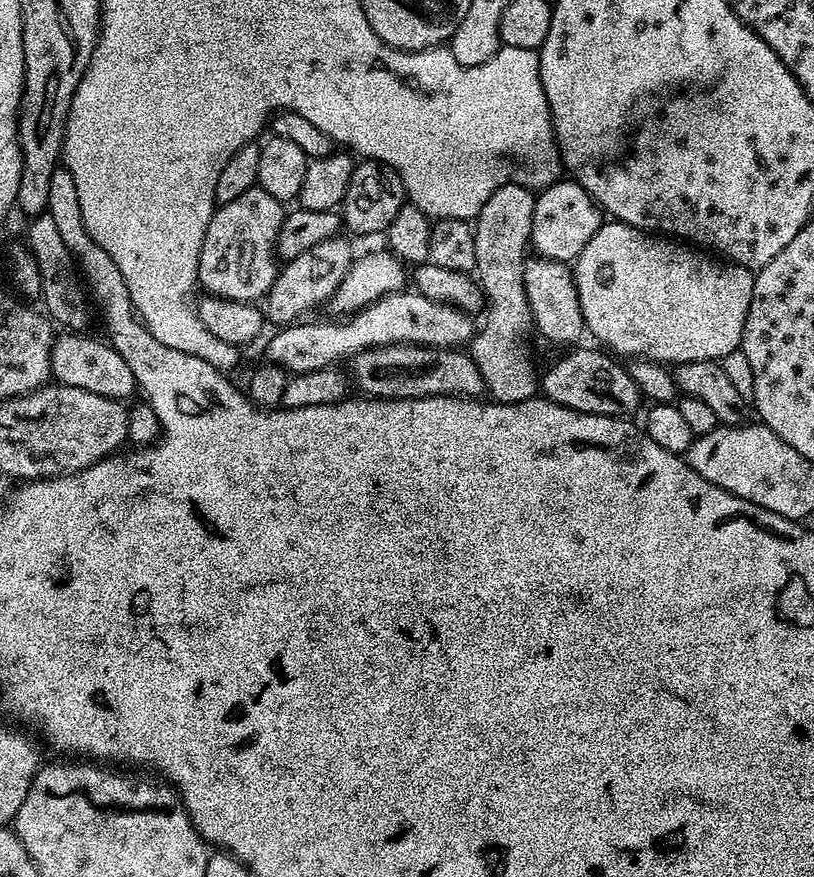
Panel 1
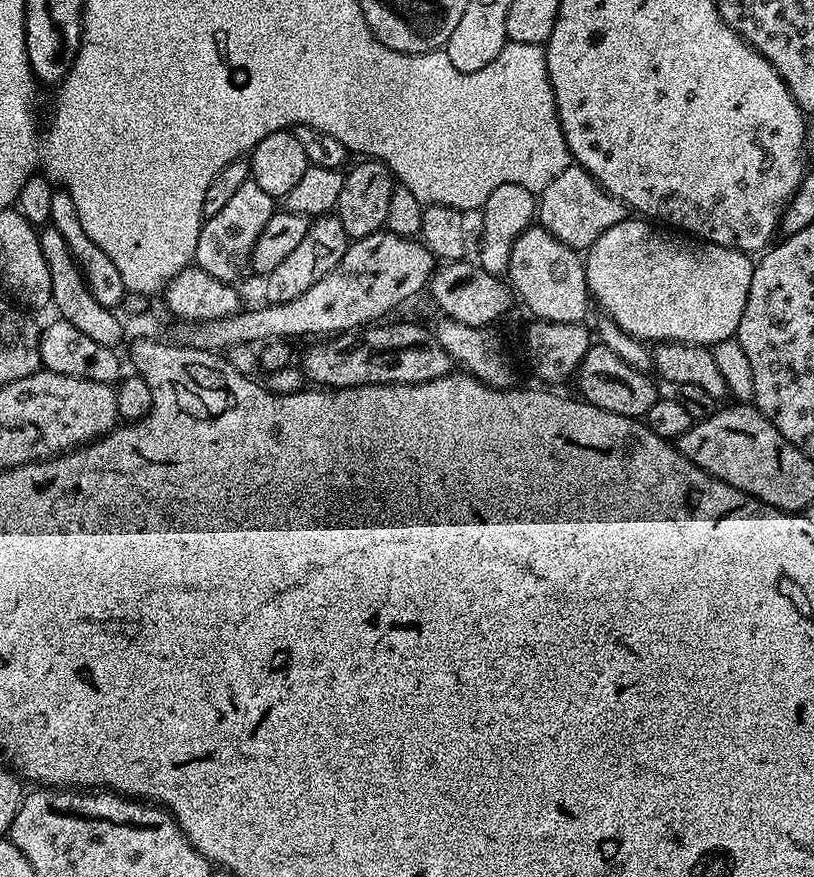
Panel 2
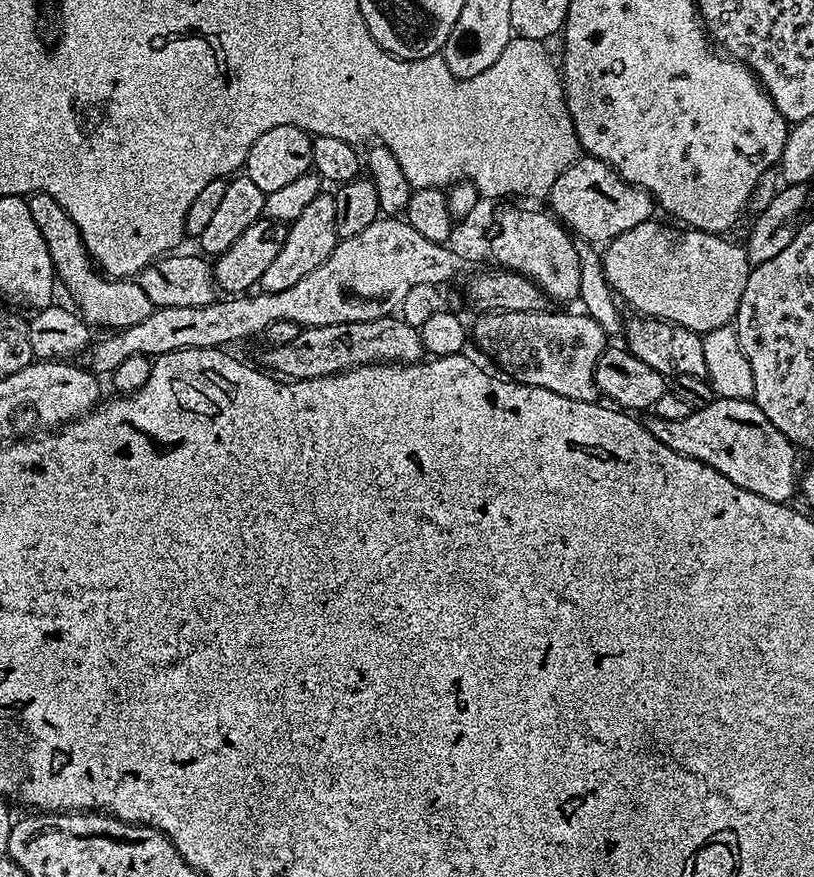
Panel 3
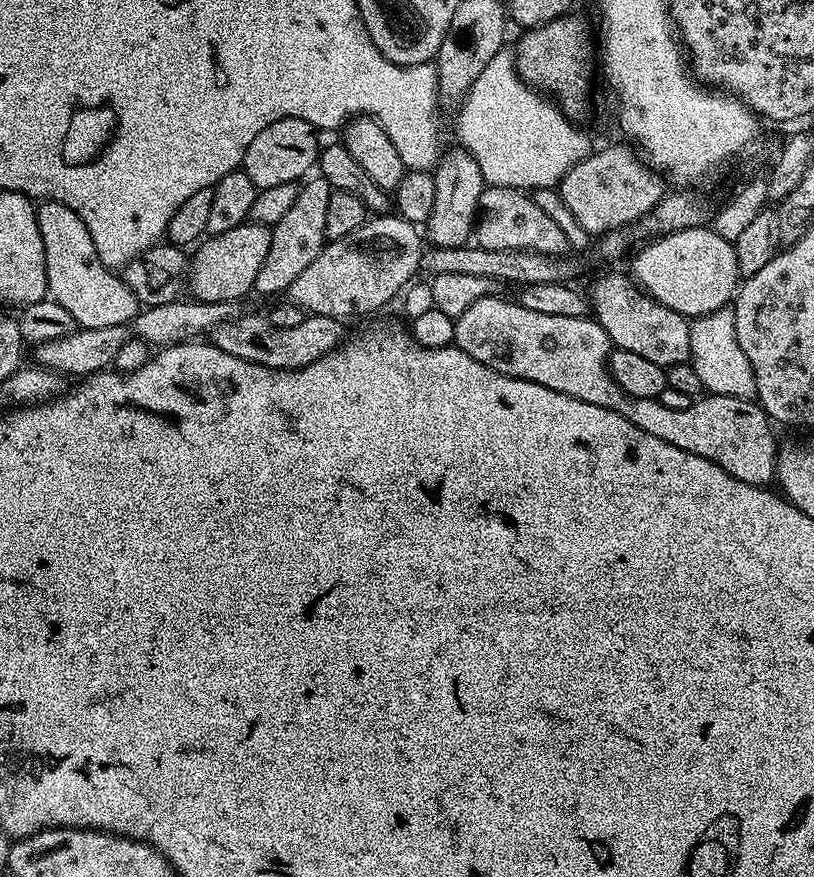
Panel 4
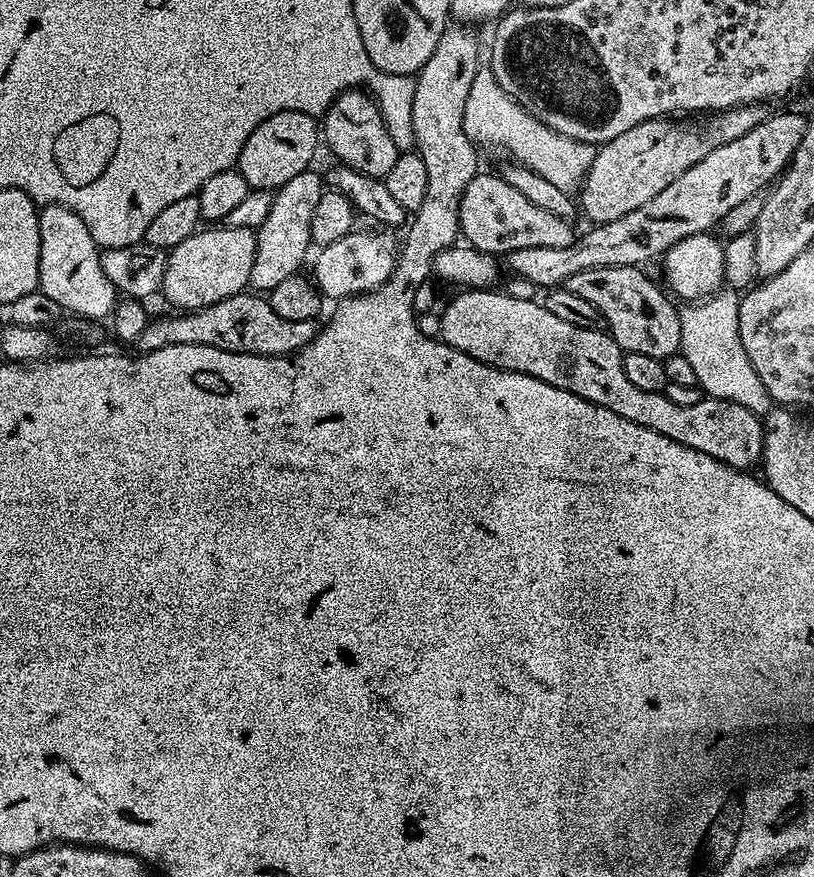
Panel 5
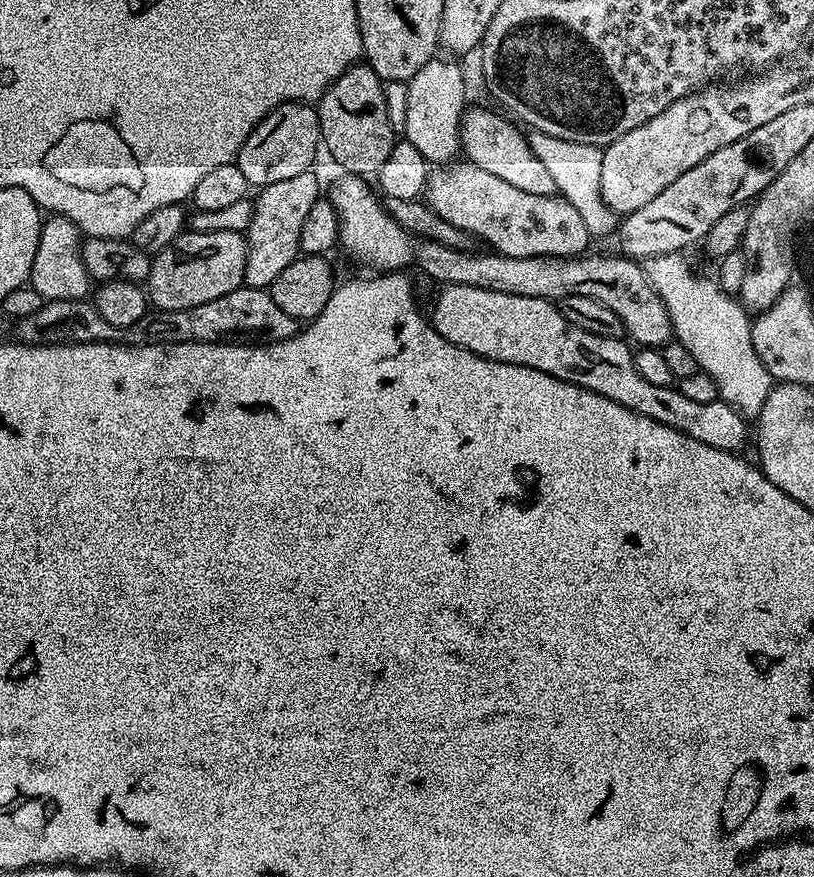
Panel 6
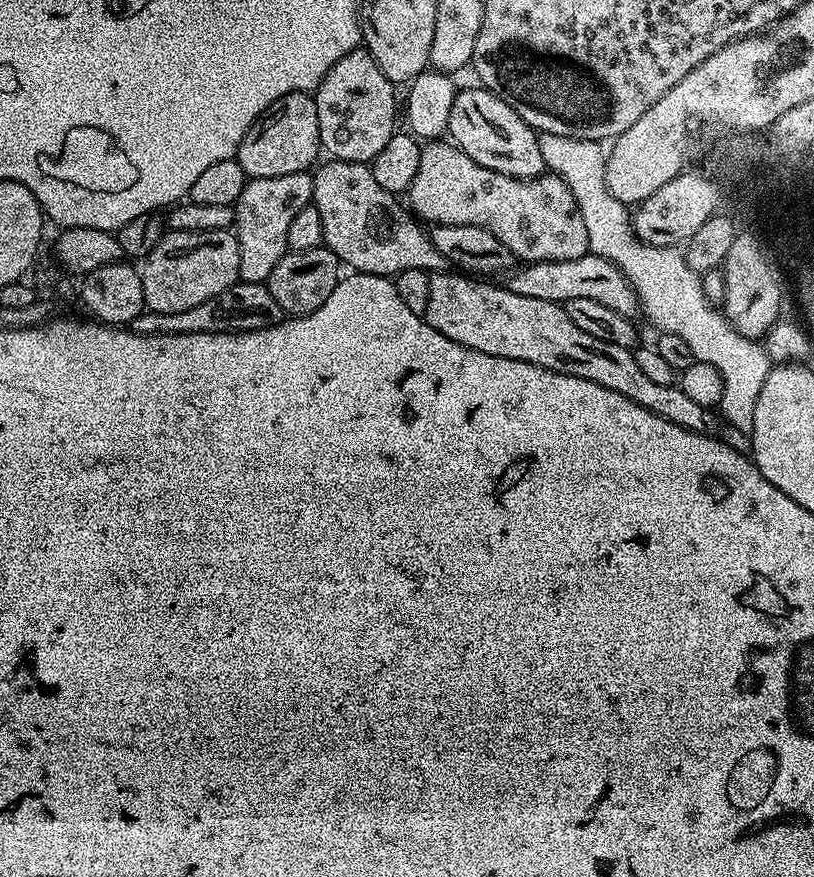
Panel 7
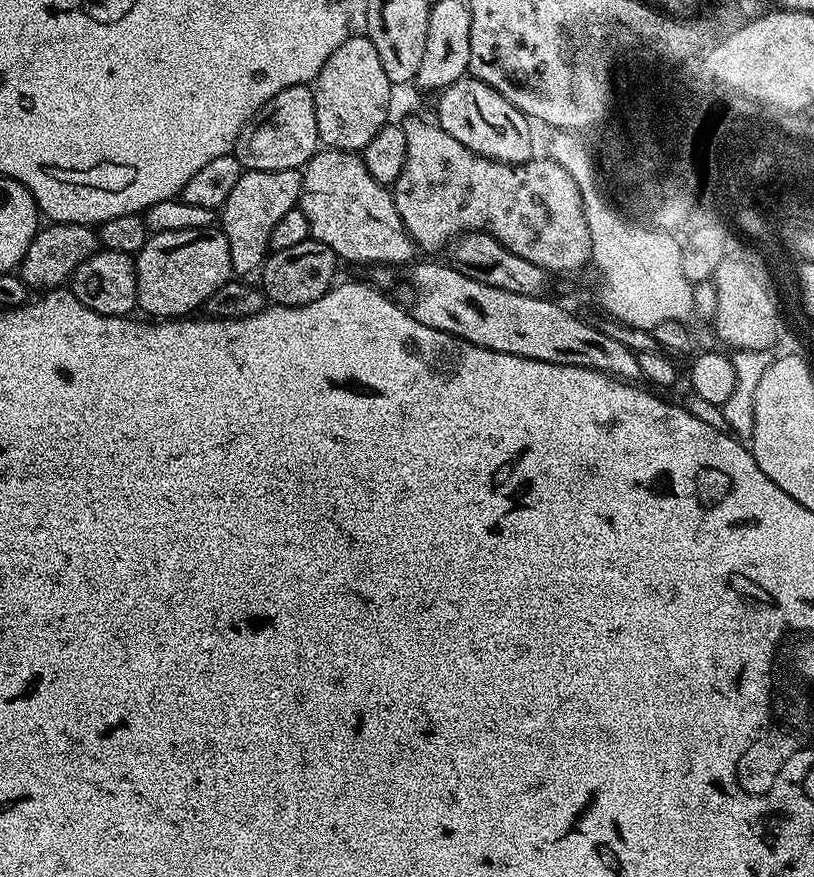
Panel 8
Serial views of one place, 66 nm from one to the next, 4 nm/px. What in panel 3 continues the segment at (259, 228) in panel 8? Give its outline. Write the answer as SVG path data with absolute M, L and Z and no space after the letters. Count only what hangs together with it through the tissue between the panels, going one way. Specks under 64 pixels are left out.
M328 190L320 191L318 198L314 198L314 202L310 202L310 206L306 206L306 210L302 210L302 214L298 214L298 218L287 225L288 233L282 250L278 250L278 258L274 258L274 262L270 262L270 267L266 269L266 274L262 274L259 287L265 292L290 290L290 286L294 286L298 278L306 278L310 270L318 270L318 266L322 266L322 262L330 258L336 245L337 218L338 206L335 195Z

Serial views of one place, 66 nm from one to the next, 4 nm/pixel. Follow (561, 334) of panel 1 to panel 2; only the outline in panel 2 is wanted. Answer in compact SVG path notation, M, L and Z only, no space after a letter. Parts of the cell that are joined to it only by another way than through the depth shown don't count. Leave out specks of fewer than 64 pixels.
M531 226L512 244L510 250L509 264L506 271L507 279L514 289L515 295L524 299L524 304L533 312L536 320L549 320L559 324L579 324L588 312L588 302L590 303L590 293L584 269L584 260L581 253L575 248L566 246L554 234L550 234L544 228Z

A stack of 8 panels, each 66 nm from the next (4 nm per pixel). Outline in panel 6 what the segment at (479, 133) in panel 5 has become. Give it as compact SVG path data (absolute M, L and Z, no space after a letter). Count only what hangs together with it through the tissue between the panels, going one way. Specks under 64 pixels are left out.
M537 131L531 133L530 143L532 153L538 158L538 162L546 165L546 170L550 170L557 193L568 200L570 206L574 206L574 210L578 210L582 222L586 222L586 230L589 234L615 233L618 227L617 213L610 211L605 206L603 198L600 197L604 148L582 142L566 142L562 138L554 138L550 134Z

